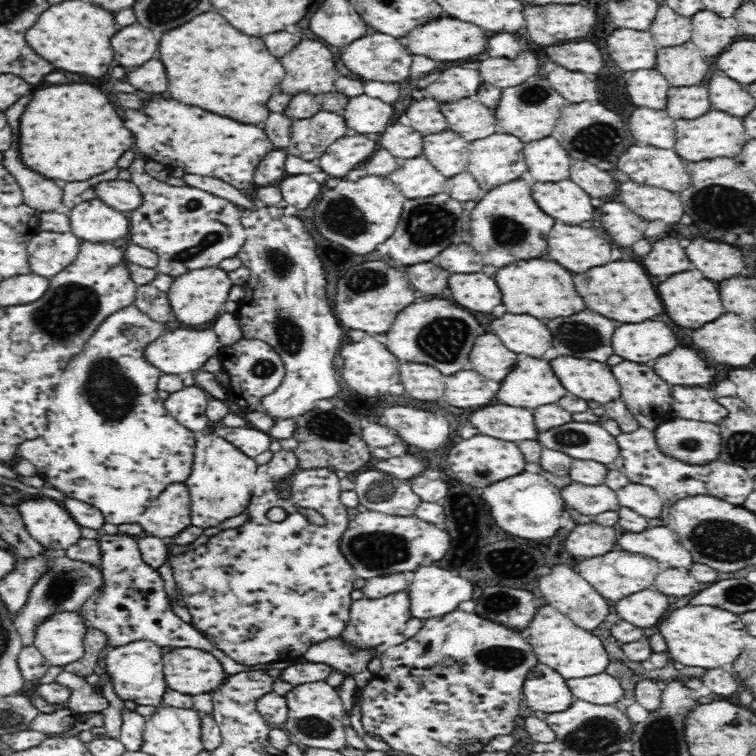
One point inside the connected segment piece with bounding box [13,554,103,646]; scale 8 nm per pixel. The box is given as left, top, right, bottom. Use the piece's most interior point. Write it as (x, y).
(68, 584)

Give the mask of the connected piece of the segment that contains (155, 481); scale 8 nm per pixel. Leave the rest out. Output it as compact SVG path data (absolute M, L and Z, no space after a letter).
M136 305L125 306L118 312L111 314L89 338L84 345L82 352L74 355L68 366L63 370L59 383L51 392L50 409L47 411L48 432L45 436L34 440L24 442L18 446L18 453L21 459L30 461L35 467L37 475L48 480L54 488L61 490L68 498L72 498L85 504L94 506L101 511L106 518L108 524L134 524L138 522L139 516L150 507L152 502L160 497L163 490L168 485L185 482L186 478L190 478L193 468L194 450L196 450L197 433L186 427L183 427L170 413L165 409L165 404L157 395L158 378L162 375L162 371L150 365L144 359L144 348L159 336L162 336L168 329L164 327L164 323L156 322L147 314L144 314Z

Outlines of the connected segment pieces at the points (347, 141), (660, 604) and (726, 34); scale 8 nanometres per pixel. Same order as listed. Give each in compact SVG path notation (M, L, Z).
M348 133L333 142L316 163L329 176L342 176L348 174L352 168L363 165L378 149L376 144L378 143L369 140L367 135L352 136L352 133Z
M647 589L624 597L615 602L614 606L620 618L624 618L640 627L658 625L670 612L668 609L668 596L660 592Z
M698 10L691 16L691 41L705 56L718 56L738 36L738 22L735 18L720 18L710 10Z

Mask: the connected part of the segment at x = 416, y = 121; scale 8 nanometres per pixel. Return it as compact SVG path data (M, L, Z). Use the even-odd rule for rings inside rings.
M422 98L412 102L406 110L406 116L410 120L410 126L416 128L422 136L447 129L447 120L440 108L440 102L436 102L434 98Z

